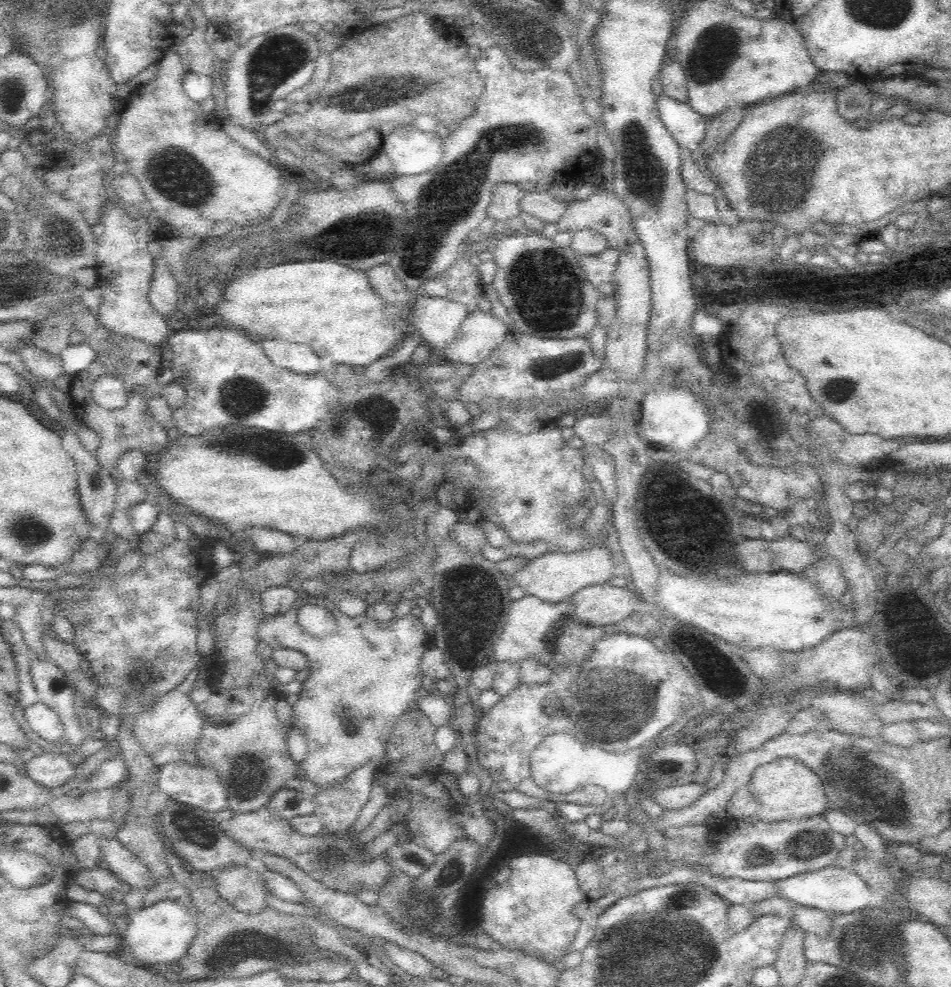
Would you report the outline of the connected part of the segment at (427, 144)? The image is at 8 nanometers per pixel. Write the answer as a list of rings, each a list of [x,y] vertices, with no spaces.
[[[404,124],[394,128],[390,136],[382,138],[380,148],[386,150],[390,160],[394,162],[394,176],[418,176],[428,170],[434,170],[434,166],[442,158],[442,132],[420,132],[414,124]]]

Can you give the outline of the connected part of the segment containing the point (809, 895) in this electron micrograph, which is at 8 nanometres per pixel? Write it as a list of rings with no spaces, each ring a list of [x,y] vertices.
[[[836,860],[832,866],[826,866],[816,872],[804,872],[796,874],[792,878],[780,880],[778,884],[780,896],[788,898],[790,902],[796,902],[806,908],[816,908],[822,912],[832,912],[832,914],[854,914],[854,906],[860,906],[860,902],[866,906],[868,900],[868,888],[866,884],[852,872],[852,868],[840,866],[840,860]]]

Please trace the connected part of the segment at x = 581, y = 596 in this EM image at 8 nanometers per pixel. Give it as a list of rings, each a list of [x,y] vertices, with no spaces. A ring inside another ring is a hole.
[[[616,584],[586,586],[572,596],[572,616],[590,626],[610,626],[624,622],[634,612],[638,596]]]

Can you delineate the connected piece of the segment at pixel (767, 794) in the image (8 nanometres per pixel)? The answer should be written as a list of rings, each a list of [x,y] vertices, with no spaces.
[[[780,758],[772,764],[758,766],[750,780],[750,792],[758,804],[756,818],[764,822],[784,822],[784,820],[800,820],[812,818],[826,812],[826,792],[822,780],[814,770],[808,770],[804,764],[792,758]]]

